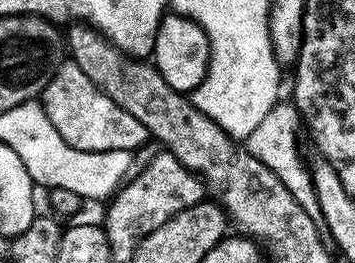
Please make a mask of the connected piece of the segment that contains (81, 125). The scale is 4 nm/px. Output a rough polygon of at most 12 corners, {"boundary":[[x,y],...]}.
{"boundary":[[71,58],[40,101],[76,150],[134,152],[146,126]]}

